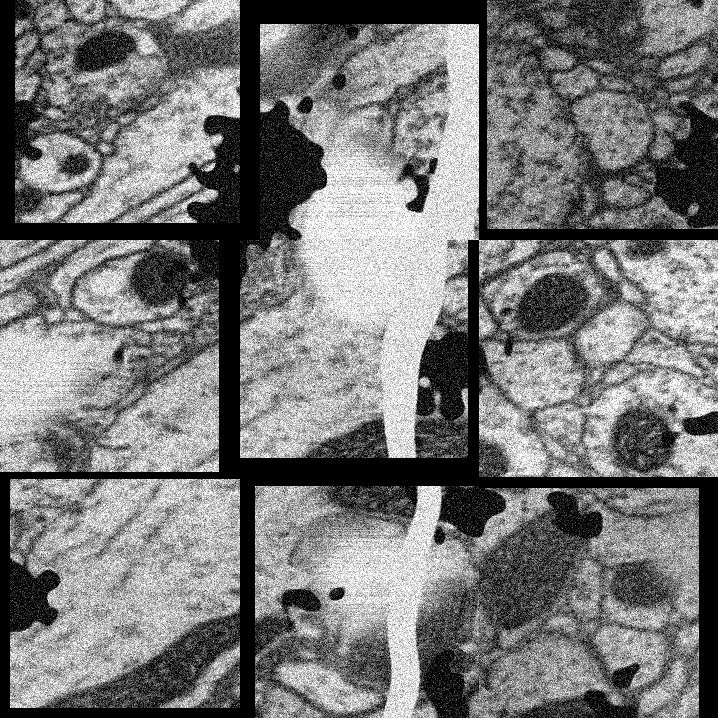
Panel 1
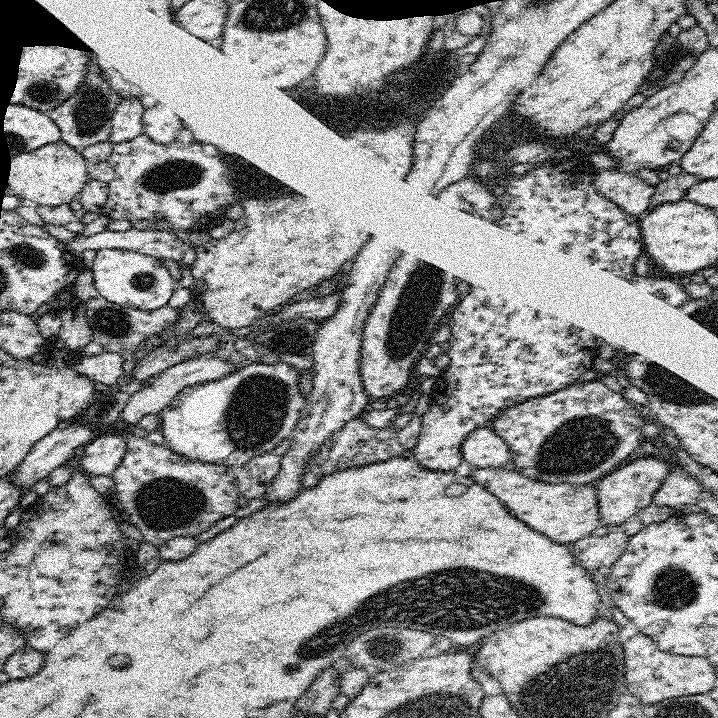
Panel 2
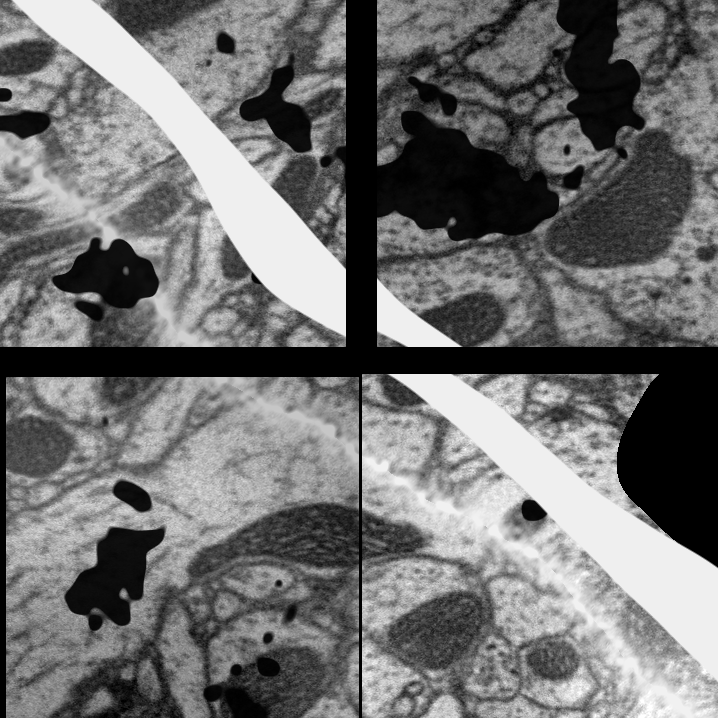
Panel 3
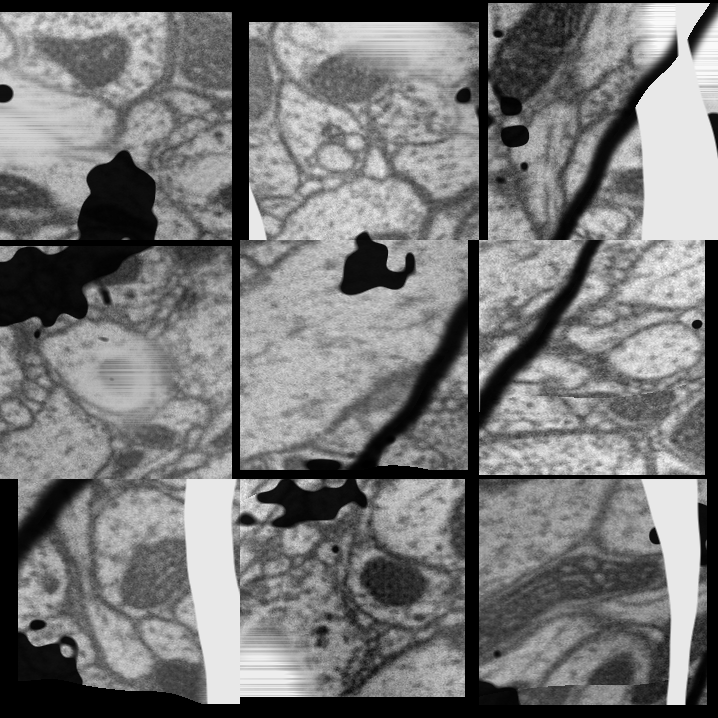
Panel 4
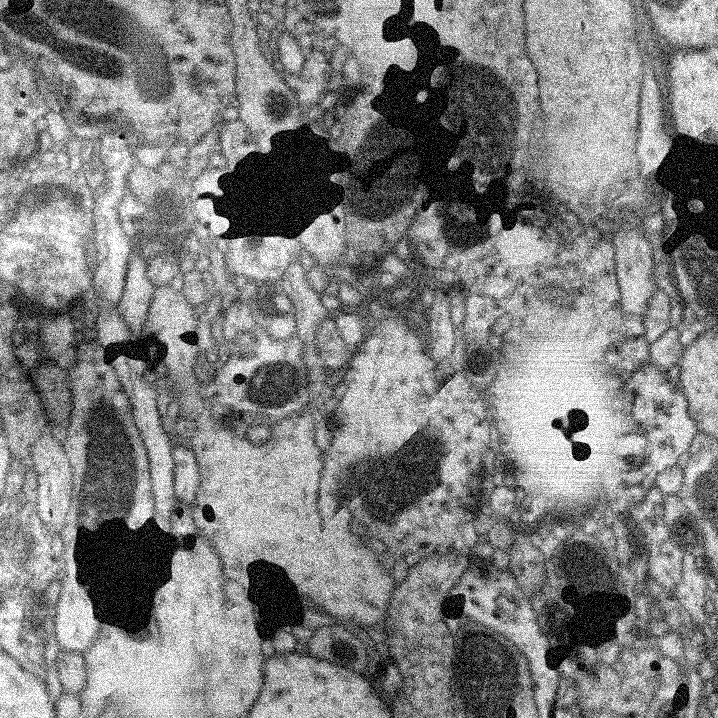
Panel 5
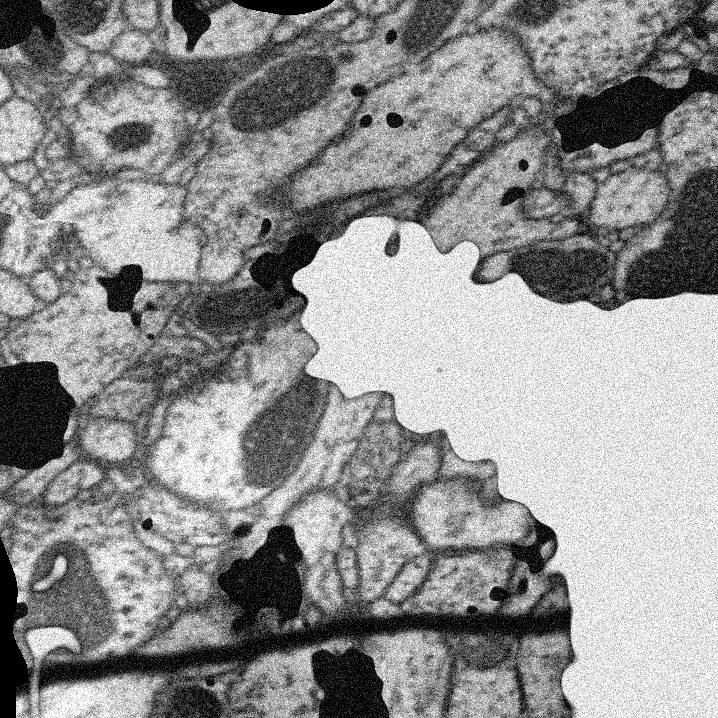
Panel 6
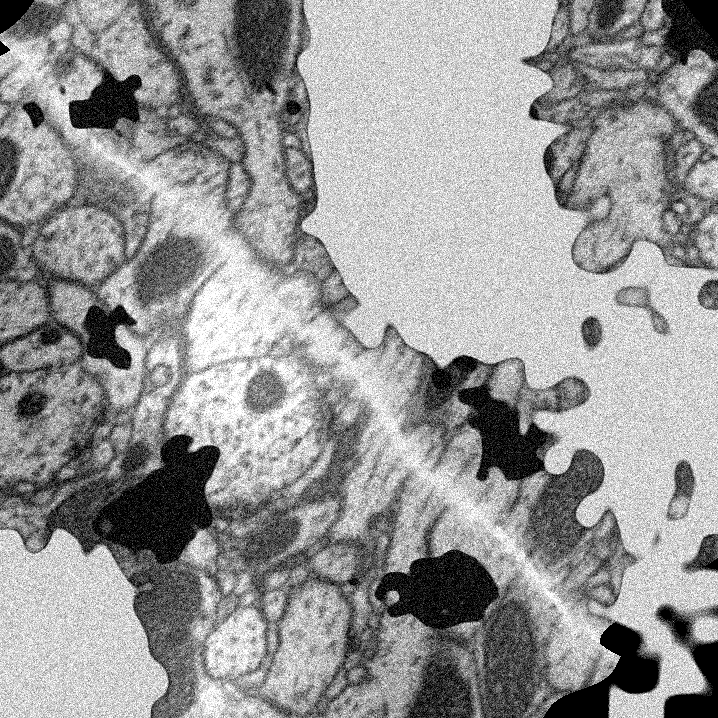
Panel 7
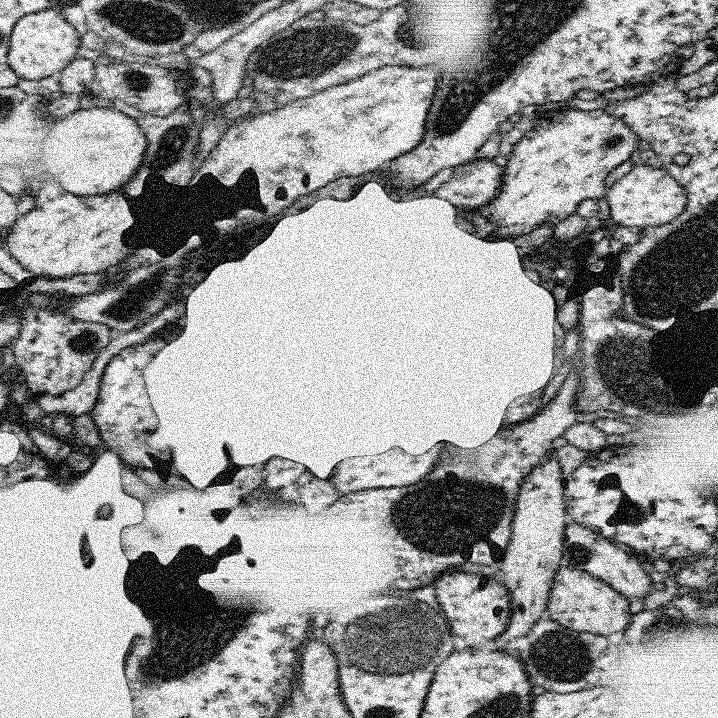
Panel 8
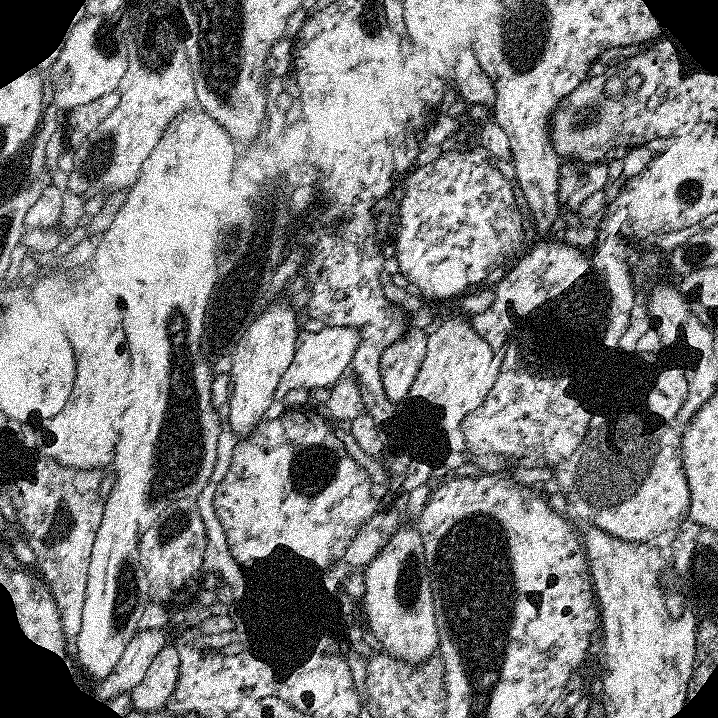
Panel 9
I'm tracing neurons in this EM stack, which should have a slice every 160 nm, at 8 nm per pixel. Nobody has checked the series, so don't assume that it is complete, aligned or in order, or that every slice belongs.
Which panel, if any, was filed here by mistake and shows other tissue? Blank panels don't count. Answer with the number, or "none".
5

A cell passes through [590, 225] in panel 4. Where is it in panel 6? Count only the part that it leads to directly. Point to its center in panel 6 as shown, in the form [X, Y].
[409, 582]

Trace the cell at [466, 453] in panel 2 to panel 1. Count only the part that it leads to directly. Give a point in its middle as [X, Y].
[461, 298]

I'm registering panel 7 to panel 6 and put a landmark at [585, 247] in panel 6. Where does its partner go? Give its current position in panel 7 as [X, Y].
[251, 579]

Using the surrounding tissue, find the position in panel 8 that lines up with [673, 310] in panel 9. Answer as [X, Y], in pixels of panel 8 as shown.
[530, 578]

